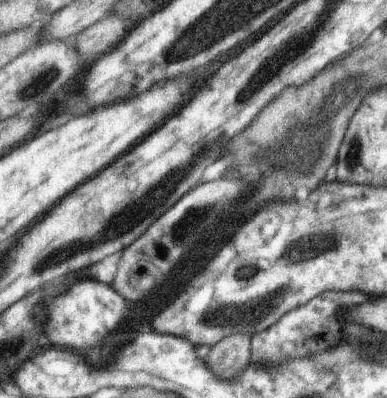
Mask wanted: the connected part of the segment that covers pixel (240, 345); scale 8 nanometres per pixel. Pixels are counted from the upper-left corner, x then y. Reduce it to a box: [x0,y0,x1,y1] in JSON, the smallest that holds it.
[202,334,251,380]

